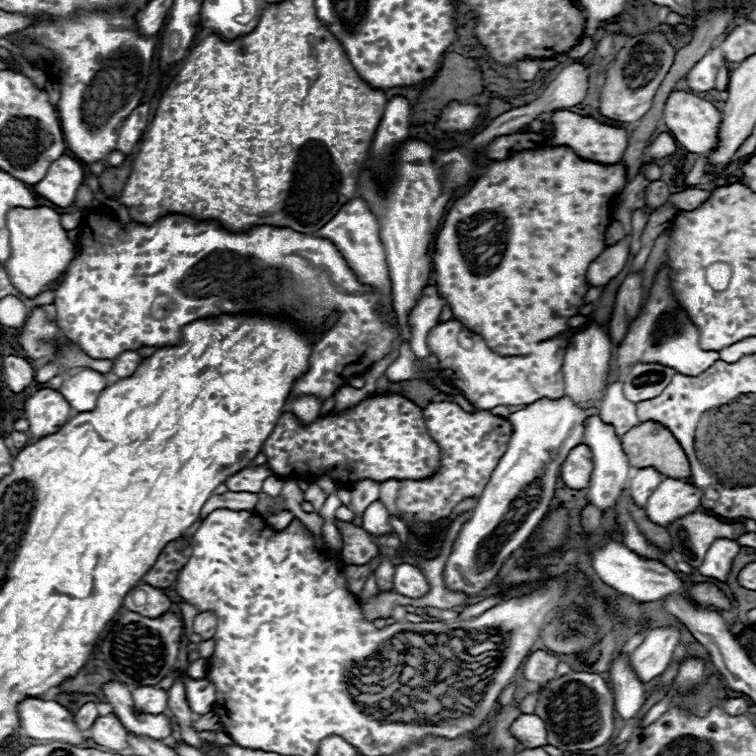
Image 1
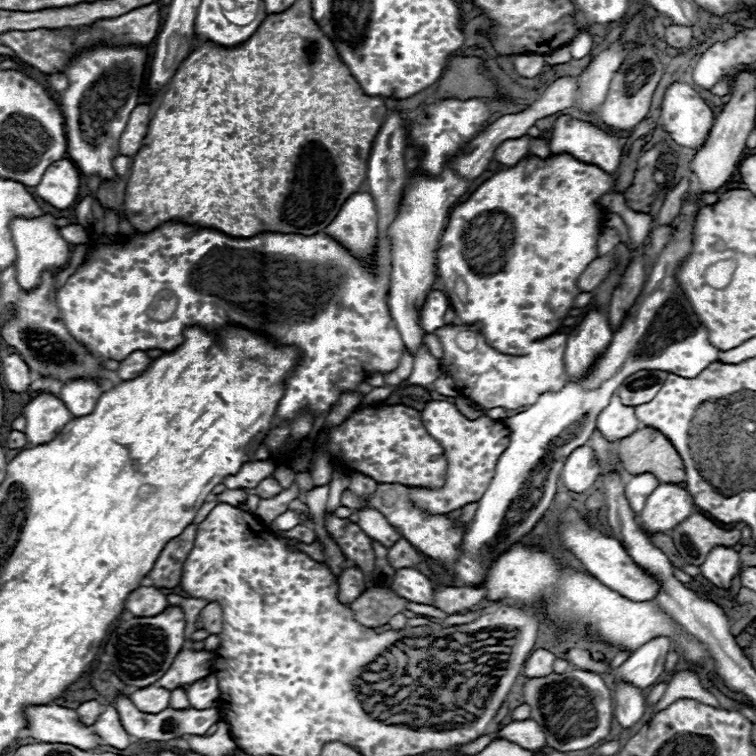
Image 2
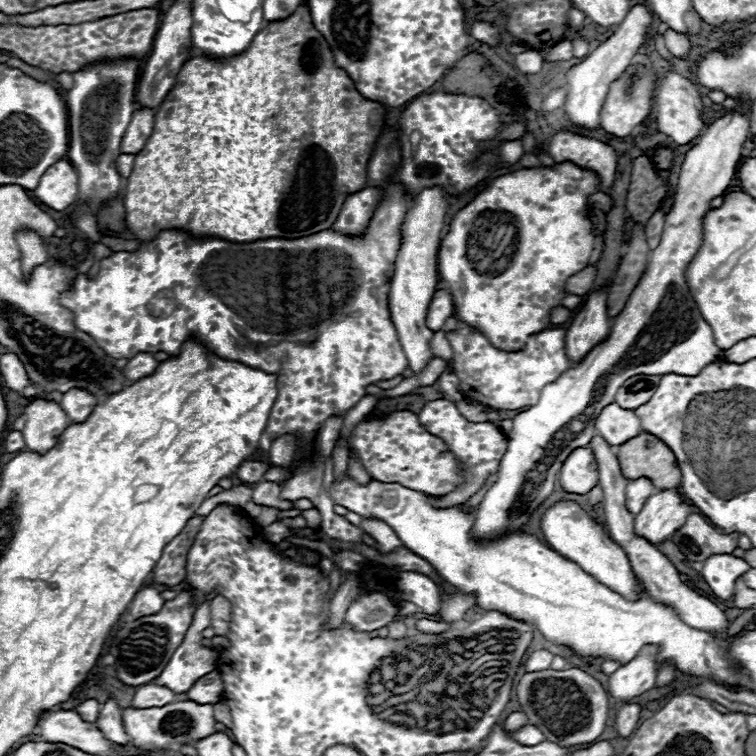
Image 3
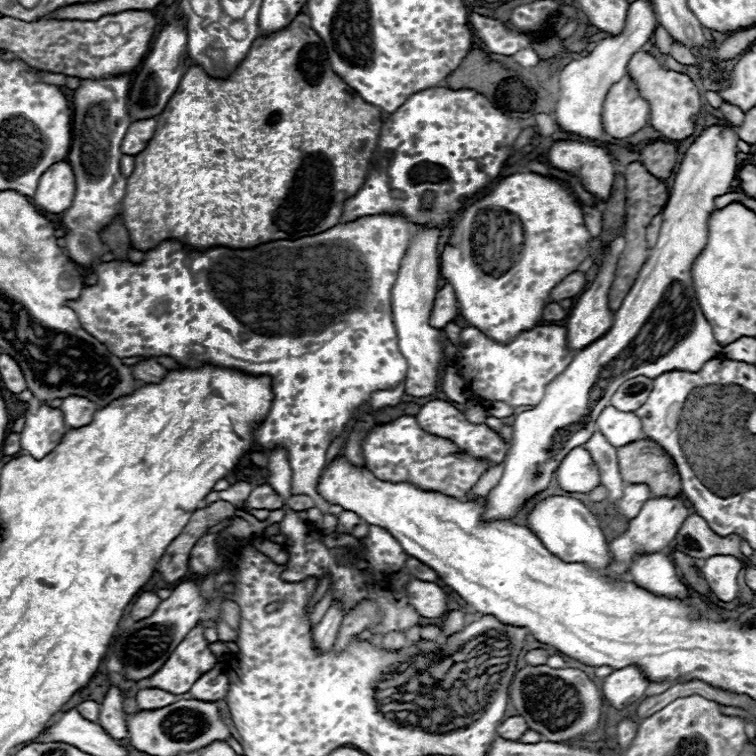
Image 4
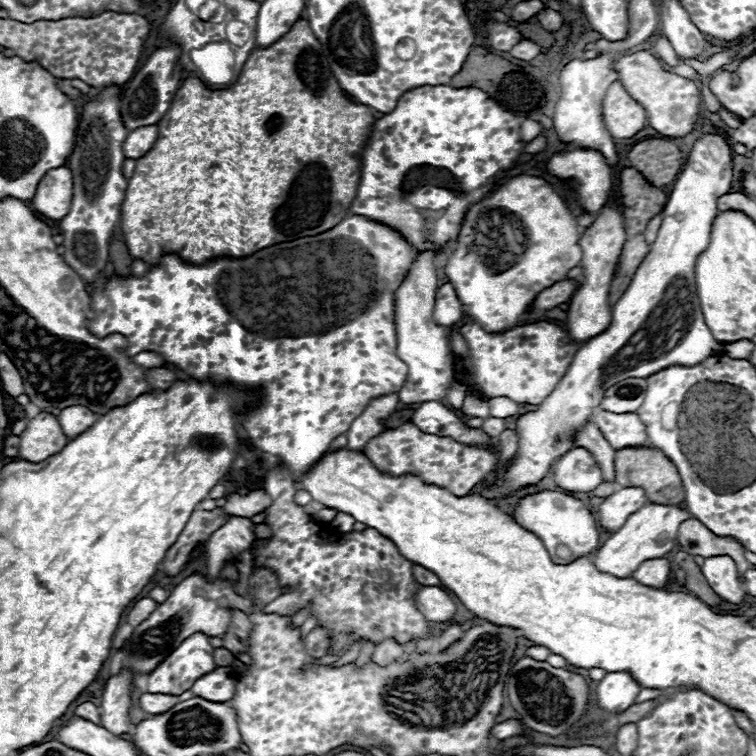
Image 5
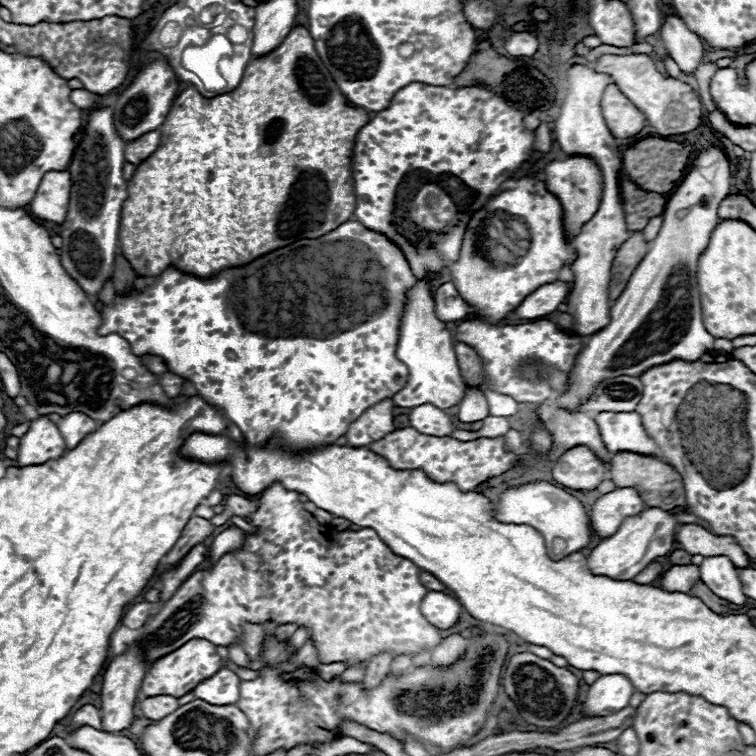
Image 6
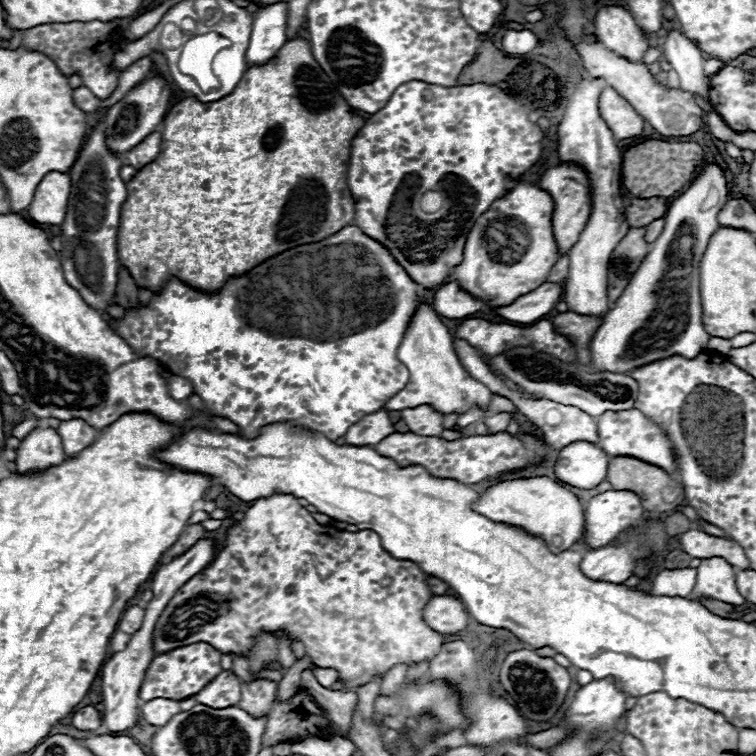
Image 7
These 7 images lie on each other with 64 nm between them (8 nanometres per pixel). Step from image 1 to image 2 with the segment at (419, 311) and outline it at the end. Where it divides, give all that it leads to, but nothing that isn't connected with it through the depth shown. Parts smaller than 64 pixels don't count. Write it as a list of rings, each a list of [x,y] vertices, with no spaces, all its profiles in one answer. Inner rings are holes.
[[[430,290],[422,310],[420,310],[420,328],[424,332],[434,332],[436,328],[444,326],[444,312],[448,308],[448,298],[440,290]],[[422,346],[422,352],[418,352],[418,358],[414,358],[414,372],[412,376],[402,384],[418,384],[418,386],[430,386],[438,376],[442,374],[442,366],[438,358],[430,358],[430,352],[426,346]]]

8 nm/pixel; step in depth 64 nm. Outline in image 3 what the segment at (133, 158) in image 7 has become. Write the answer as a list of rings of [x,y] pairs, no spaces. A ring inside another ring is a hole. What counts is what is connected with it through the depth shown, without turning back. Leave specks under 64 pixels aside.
[[[140,108],[140,110],[134,110],[132,114],[132,120],[122,136],[122,142],[120,142],[120,152],[122,154],[138,154],[148,136],[152,134],[152,128],[154,128],[154,110],[150,108]]]

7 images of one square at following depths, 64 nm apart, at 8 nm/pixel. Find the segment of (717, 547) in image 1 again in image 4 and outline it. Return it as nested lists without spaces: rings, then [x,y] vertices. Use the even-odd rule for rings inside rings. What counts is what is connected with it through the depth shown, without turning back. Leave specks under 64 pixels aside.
[[[710,556],[702,566],[702,576],[710,590],[722,602],[732,602],[738,598],[738,572],[742,562],[734,556]]]

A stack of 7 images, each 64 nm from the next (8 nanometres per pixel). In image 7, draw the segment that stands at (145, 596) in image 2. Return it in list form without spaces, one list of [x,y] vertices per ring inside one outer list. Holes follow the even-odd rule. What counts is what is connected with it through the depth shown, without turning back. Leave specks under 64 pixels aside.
[[[130,606],[130,608],[122,614],[122,620],[120,620],[120,624],[118,624],[118,630],[128,632],[128,634],[140,630],[142,620],[144,620],[144,614],[146,614],[146,610],[144,610],[142,606]]]

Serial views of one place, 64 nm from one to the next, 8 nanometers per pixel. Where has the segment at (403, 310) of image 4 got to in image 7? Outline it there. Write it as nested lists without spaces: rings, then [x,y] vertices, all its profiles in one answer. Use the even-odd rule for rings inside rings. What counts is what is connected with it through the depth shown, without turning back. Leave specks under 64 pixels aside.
[[[420,302],[408,328],[406,334],[398,346],[398,358],[402,364],[408,366],[410,370],[410,380],[406,384],[406,388],[402,388],[396,396],[392,396],[392,400],[386,402],[388,410],[404,410],[404,408],[414,408],[420,404],[430,404],[432,408],[436,408],[438,412],[450,414],[450,412],[466,412],[472,404],[480,404],[486,414],[488,414],[488,406],[490,406],[490,396],[492,392],[472,380],[454,350],[454,340],[450,330],[442,324],[440,316],[436,314],[436,310],[432,308],[432,304],[428,302]]]

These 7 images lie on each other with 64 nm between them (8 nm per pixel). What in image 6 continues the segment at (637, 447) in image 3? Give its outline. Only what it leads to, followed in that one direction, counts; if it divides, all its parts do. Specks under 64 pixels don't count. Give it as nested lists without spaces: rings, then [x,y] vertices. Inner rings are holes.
[[[618,452],[612,456],[612,464],[610,464],[610,480],[618,486],[618,488],[636,488],[640,492],[640,496],[644,496],[644,502],[648,506],[656,506],[656,508],[676,508],[676,506],[684,506],[684,488],[682,488],[682,480],[680,474],[666,464],[664,460],[656,458],[656,456],[644,456],[644,454],[634,454],[634,452]]]

